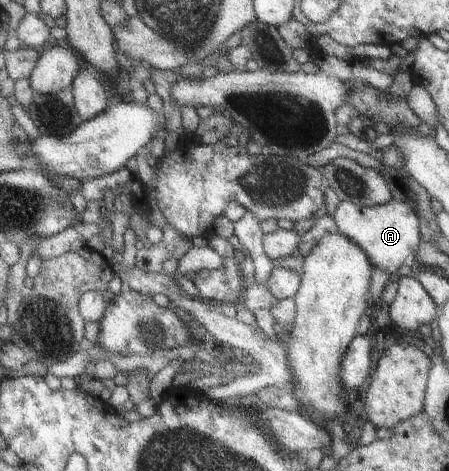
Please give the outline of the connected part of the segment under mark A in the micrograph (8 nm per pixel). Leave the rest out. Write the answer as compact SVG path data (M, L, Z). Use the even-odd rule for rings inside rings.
M392 198L385 204L366 208L342 201L334 211L333 218L338 224L338 232L366 254L372 268L378 268L392 277L402 263L409 262L413 257L421 240L416 212L410 205L397 199Z

